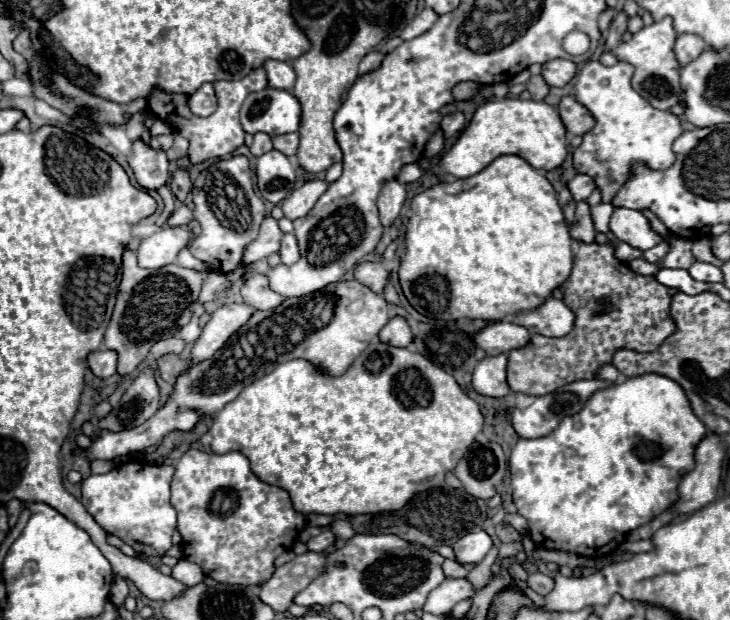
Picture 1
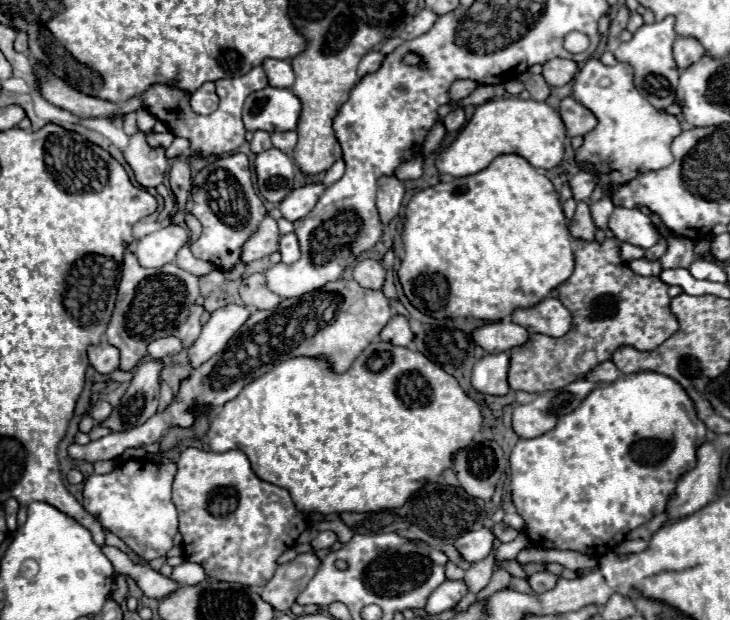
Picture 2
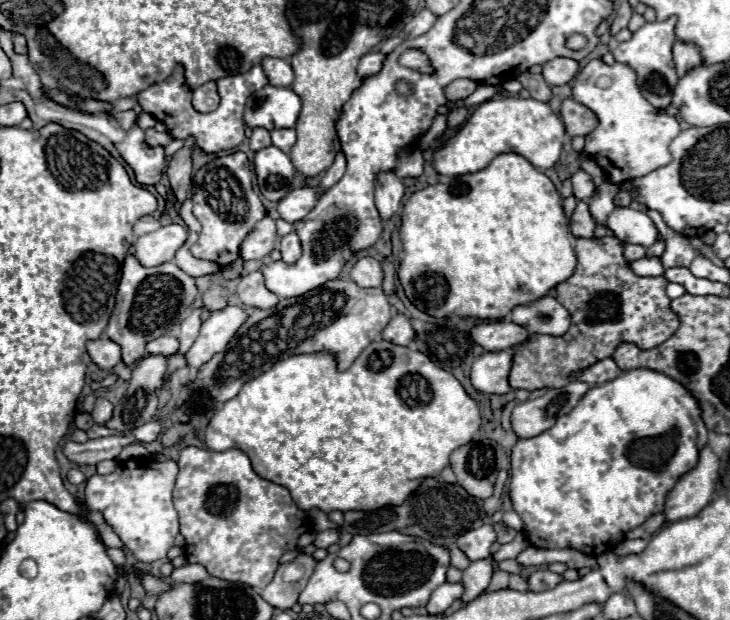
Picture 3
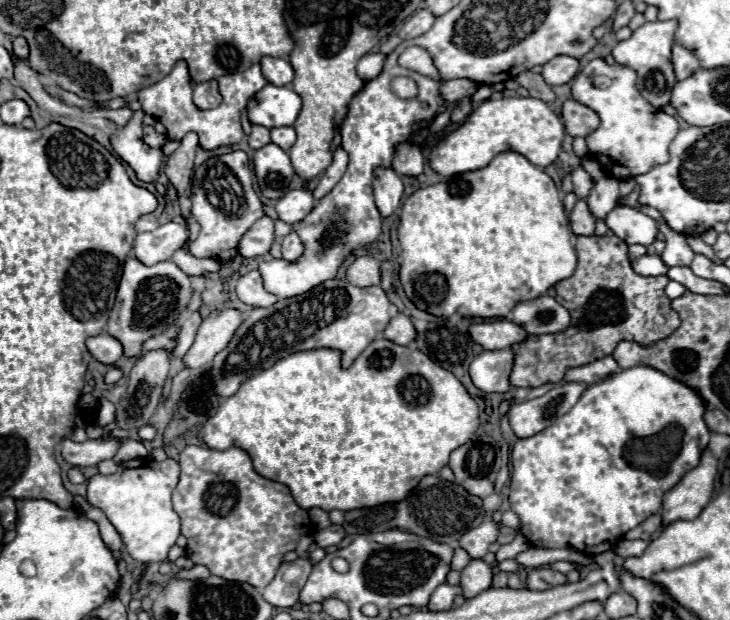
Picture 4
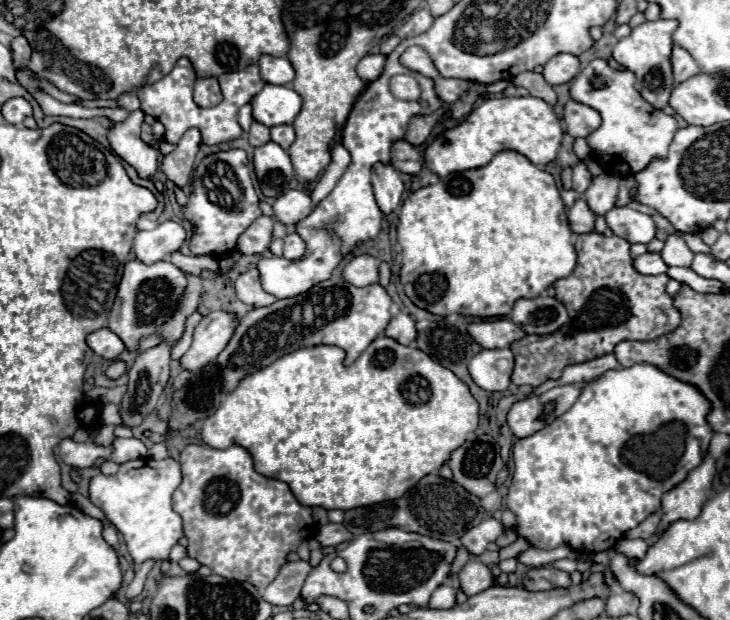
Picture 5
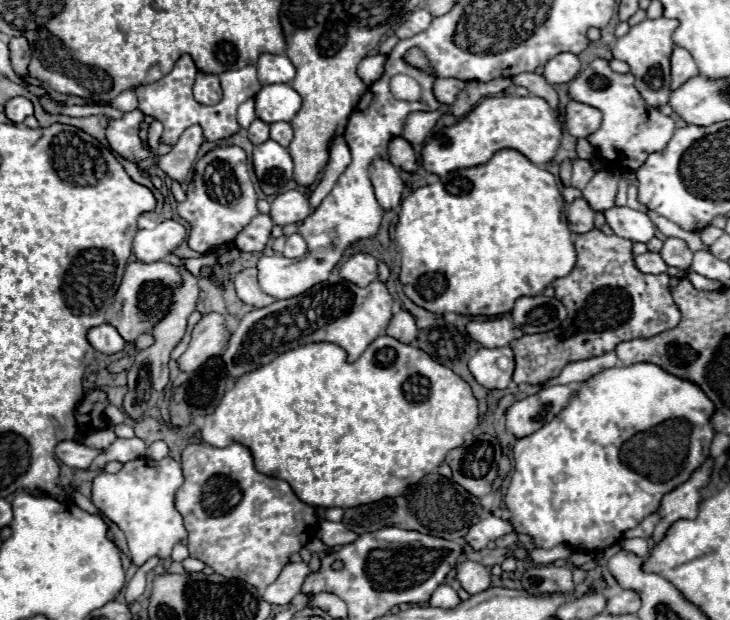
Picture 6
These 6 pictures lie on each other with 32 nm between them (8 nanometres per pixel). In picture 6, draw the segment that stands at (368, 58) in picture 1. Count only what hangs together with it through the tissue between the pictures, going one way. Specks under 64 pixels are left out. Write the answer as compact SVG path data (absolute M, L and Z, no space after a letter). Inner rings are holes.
M382 54L366 56L366 58L358 64L358 76L360 76L366 84L376 82L376 80L382 76L382 72L384 72L384 62L386 62L386 56L382 56Z

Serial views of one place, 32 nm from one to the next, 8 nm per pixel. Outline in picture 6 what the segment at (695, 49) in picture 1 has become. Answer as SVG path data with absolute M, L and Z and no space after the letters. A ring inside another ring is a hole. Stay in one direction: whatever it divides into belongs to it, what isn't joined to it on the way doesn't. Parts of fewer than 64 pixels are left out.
M676 46L672 52L672 90L682 86L686 80L690 80L696 74L698 74L698 68L696 68L696 62L692 60L690 52Z

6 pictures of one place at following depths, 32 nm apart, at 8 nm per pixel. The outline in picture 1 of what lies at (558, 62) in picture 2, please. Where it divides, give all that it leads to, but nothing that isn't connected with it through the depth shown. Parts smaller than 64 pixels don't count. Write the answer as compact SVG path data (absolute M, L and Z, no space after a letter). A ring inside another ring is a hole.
M550 60L542 66L542 78L548 86L566 86L576 74L576 64L572 60Z

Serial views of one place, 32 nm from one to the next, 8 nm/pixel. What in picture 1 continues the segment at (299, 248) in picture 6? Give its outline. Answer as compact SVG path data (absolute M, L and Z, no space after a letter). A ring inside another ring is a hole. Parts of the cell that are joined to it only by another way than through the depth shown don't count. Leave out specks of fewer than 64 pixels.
M286 234L286 236L282 238L282 248L280 248L280 258L282 258L282 264L286 264L286 266L294 264L294 262L296 262L296 260L300 258L294 234Z

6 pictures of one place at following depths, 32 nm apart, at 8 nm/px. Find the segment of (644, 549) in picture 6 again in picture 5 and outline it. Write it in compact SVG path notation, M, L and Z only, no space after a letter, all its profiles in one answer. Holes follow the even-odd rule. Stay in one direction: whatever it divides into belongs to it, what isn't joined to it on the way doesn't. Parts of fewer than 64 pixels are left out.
M622 538L616 544L616 552L624 554L628 558L642 558L646 550L648 550L648 542L646 540L628 540L628 538Z

